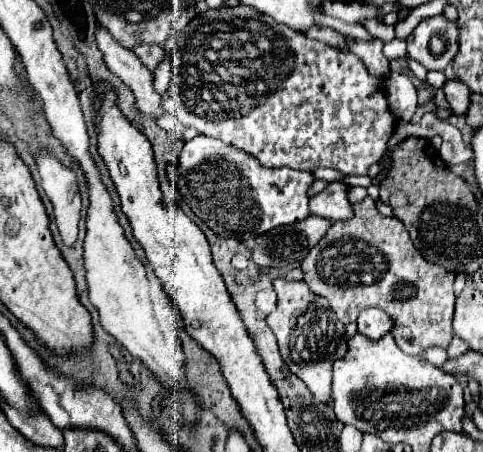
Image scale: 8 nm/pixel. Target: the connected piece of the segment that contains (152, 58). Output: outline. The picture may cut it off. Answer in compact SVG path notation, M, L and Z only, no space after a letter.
M137 45L137 47L133 49L135 55L141 59L141 63L153 73L153 71L157 69L157 65L163 61L165 51L163 51L163 49L145 49L145 51L143 51L143 47L159 47L159 45Z

